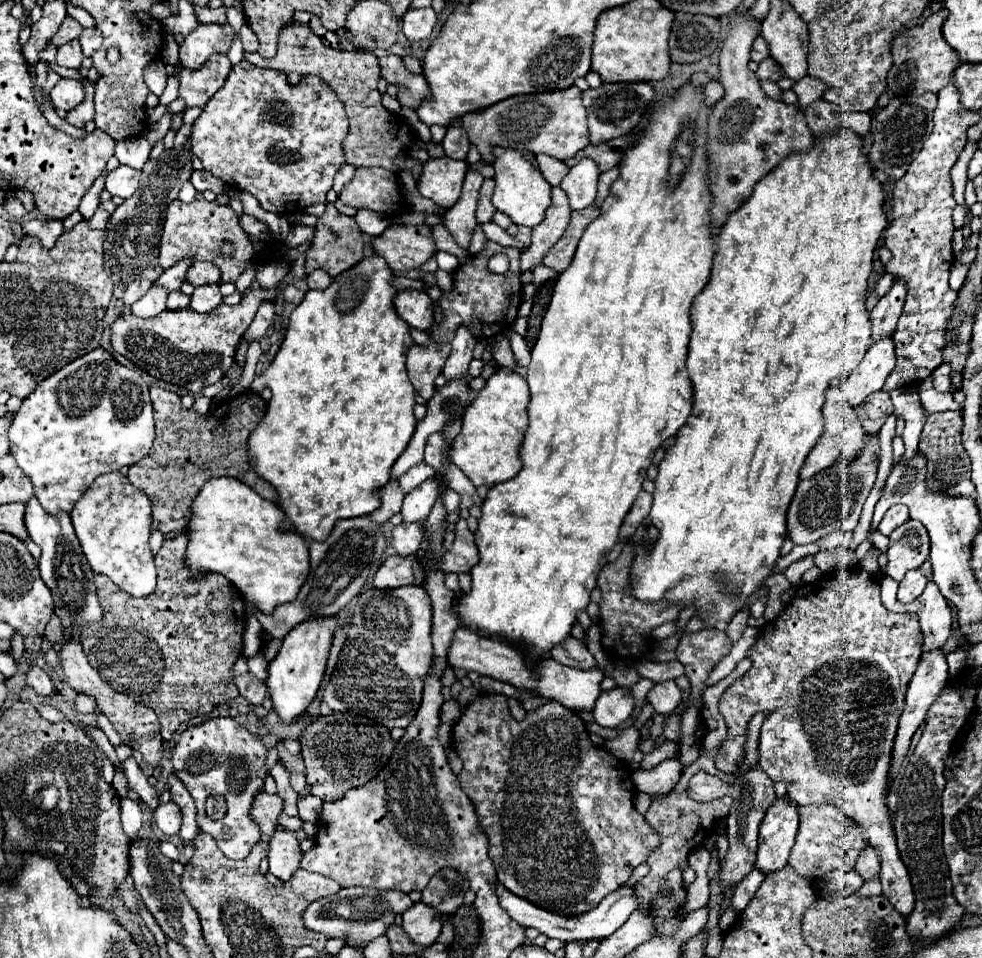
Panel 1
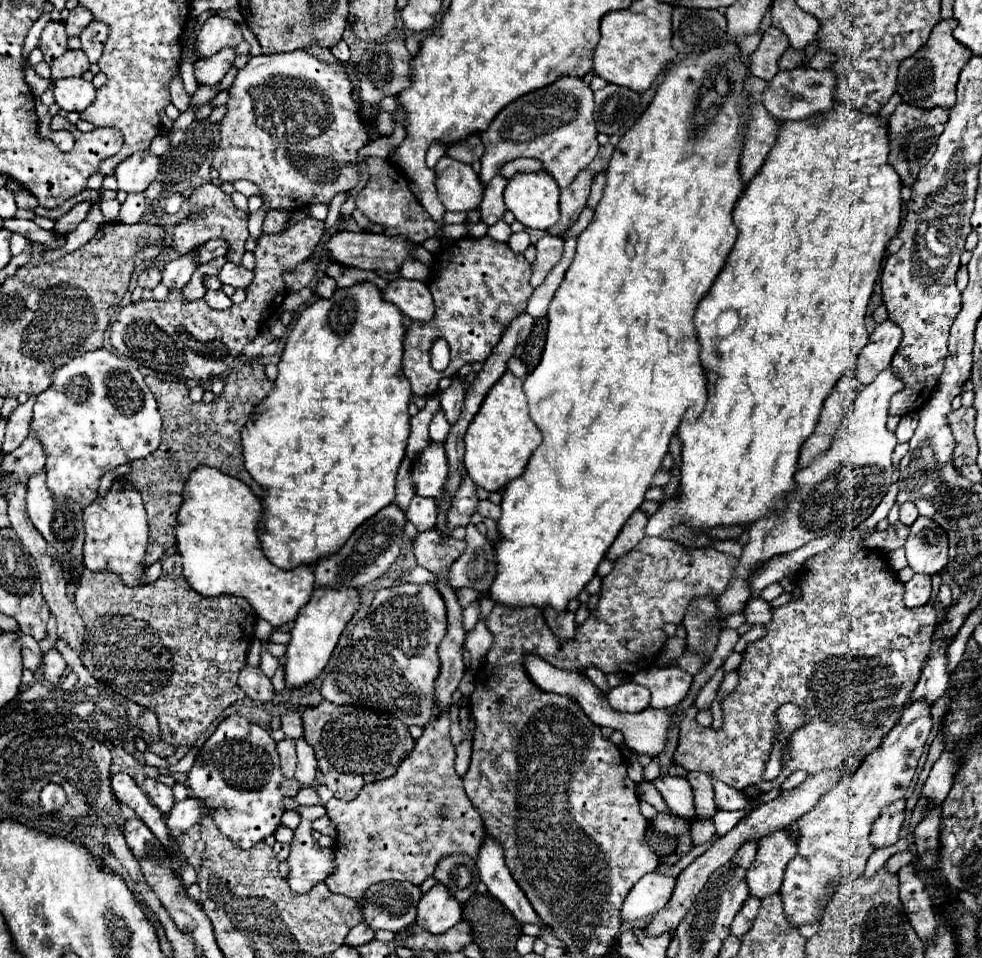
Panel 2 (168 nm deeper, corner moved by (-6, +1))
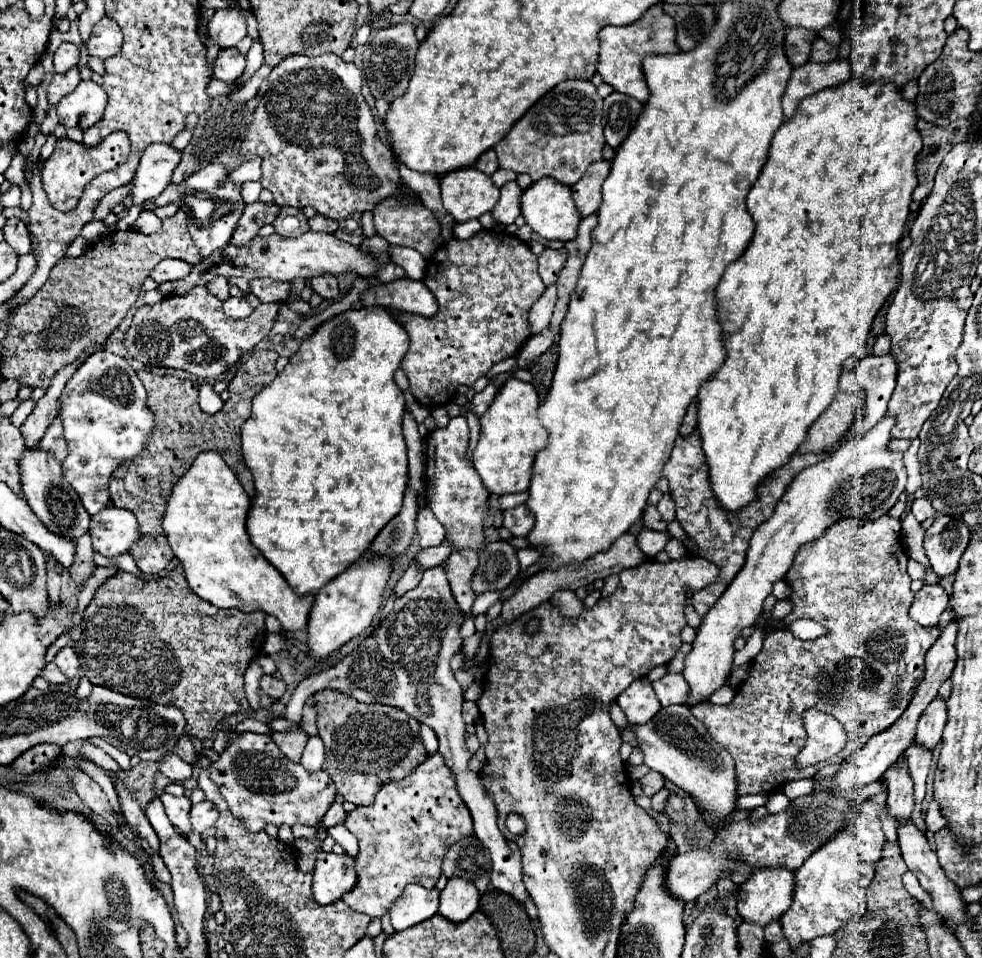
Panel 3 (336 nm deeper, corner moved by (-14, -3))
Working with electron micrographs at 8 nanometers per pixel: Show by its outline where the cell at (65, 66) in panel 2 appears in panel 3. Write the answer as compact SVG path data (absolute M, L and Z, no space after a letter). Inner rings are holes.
M78 65L68 69L66 73L54 75L54 79L52 79L50 87L48 87L48 101L50 101L50 105L56 105L64 95L72 93L80 81L82 79L80 79L80 67Z

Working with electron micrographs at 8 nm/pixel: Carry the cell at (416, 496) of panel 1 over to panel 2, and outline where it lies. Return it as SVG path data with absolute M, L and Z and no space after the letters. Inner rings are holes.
M414 495L408 511L406 511L406 519L410 523L414 523L414 527L418 531L428 531L428 529L434 529L436 527L436 505L432 499L426 499L426 497L420 497L420 495Z

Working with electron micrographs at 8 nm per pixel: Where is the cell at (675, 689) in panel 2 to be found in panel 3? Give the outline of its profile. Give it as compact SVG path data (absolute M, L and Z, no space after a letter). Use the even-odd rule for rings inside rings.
M666 673L662 679L654 681L652 685L662 707L668 707L672 703L684 703L690 695L690 685L682 675L676 673Z

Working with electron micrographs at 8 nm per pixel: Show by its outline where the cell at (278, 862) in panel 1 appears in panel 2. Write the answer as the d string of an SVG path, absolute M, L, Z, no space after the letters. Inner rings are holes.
M308 807L308 815L300 809L300 825L294 831L294 839L290 843L290 873L288 883L296 893L308 893L316 883L326 881L336 871L334 865L334 849L320 847L312 837L312 821L320 815L326 815L322 807Z

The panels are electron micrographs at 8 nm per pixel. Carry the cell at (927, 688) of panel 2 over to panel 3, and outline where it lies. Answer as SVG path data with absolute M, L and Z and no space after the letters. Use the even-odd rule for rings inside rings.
M938 695L930 701L930 705L920 715L916 743L930 747L930 749L936 747L936 743L942 739L944 723L946 723L946 701Z

